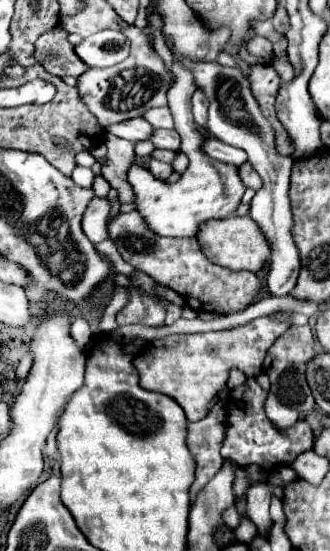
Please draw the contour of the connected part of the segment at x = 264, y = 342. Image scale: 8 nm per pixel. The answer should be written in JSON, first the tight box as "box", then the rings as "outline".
{"box":[133,312,292,422],"outline":[[[274,312],[230,330],[204,334],[170,334],[166,338],[158,338],[133,359],[138,374],[142,374],[140,386],[176,400],[184,408],[188,422],[202,420],[208,414],[208,404],[212,398],[226,386],[230,368],[236,366],[246,376],[258,376],[262,372],[266,350],[290,328],[288,316],[292,316],[292,312]]]}

